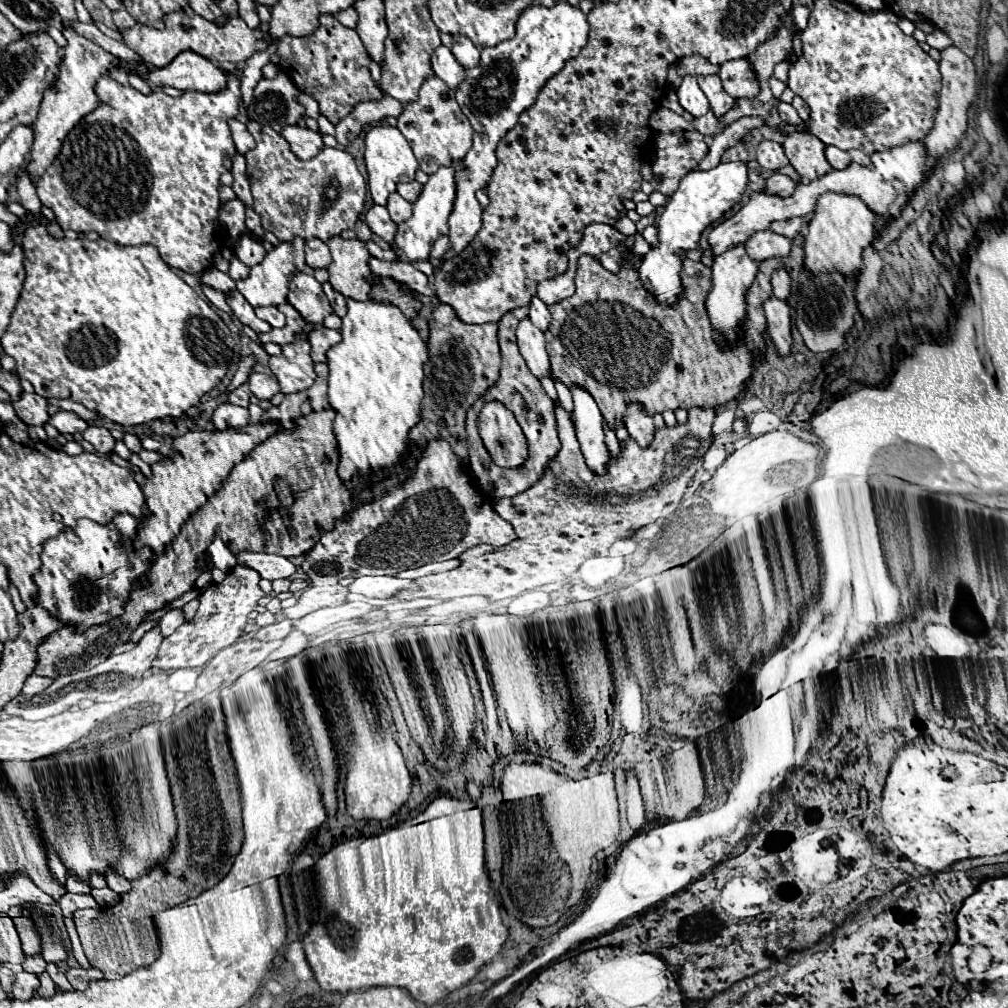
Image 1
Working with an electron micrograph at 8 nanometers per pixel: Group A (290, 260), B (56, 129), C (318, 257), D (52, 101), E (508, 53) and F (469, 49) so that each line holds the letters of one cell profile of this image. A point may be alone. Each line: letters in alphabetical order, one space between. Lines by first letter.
A
B D
C
E
F

